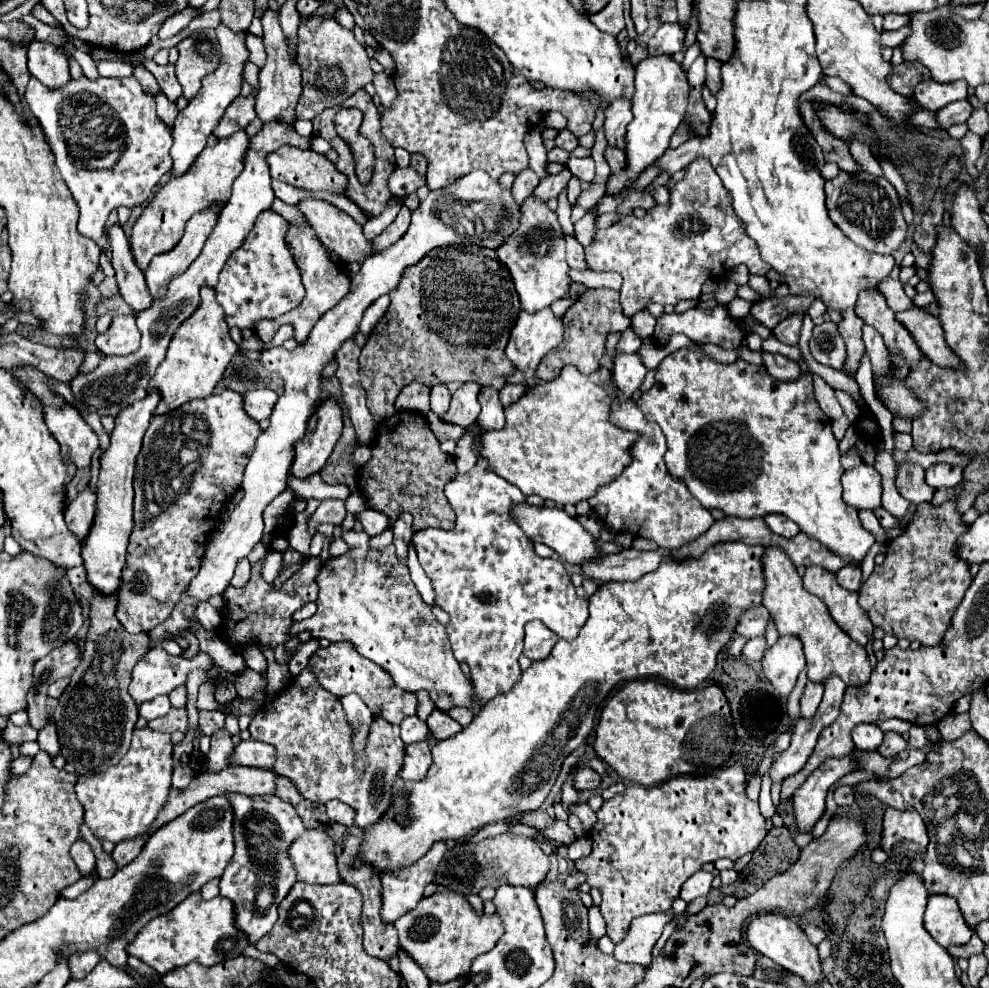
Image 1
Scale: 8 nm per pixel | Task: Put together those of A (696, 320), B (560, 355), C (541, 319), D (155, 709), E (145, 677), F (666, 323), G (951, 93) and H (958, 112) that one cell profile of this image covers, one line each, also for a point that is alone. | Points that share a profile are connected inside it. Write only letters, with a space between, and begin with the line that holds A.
A F
B
C
D
E
G
H

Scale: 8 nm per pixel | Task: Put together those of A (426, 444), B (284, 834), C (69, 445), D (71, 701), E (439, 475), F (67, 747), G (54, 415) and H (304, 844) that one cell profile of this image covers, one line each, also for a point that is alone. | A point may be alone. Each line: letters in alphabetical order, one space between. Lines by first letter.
A E
B
C G
D F
H

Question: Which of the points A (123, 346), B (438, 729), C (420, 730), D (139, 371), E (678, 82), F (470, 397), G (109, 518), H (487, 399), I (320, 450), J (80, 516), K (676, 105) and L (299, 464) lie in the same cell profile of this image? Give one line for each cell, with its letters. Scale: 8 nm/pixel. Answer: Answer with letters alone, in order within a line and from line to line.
A
B
C
D
E K
F
G
H
I L
J

